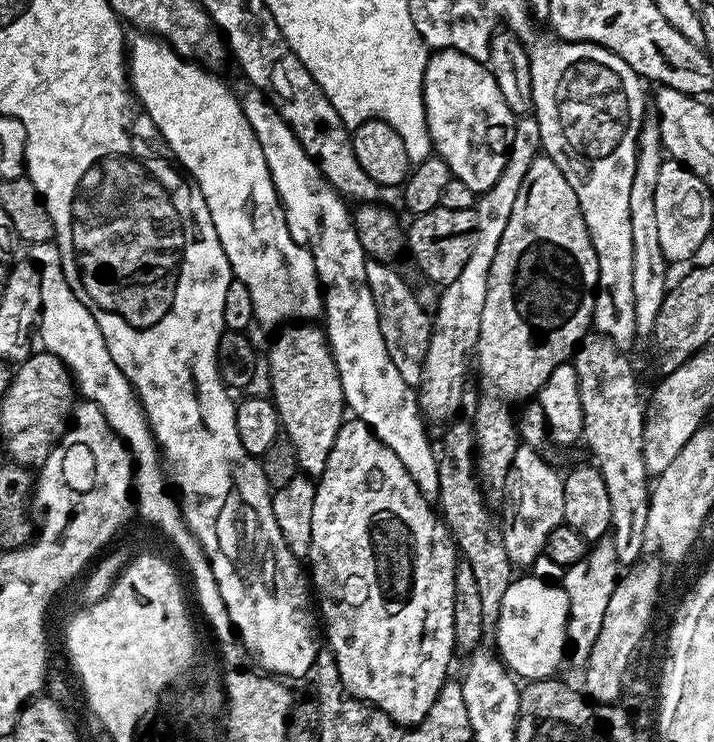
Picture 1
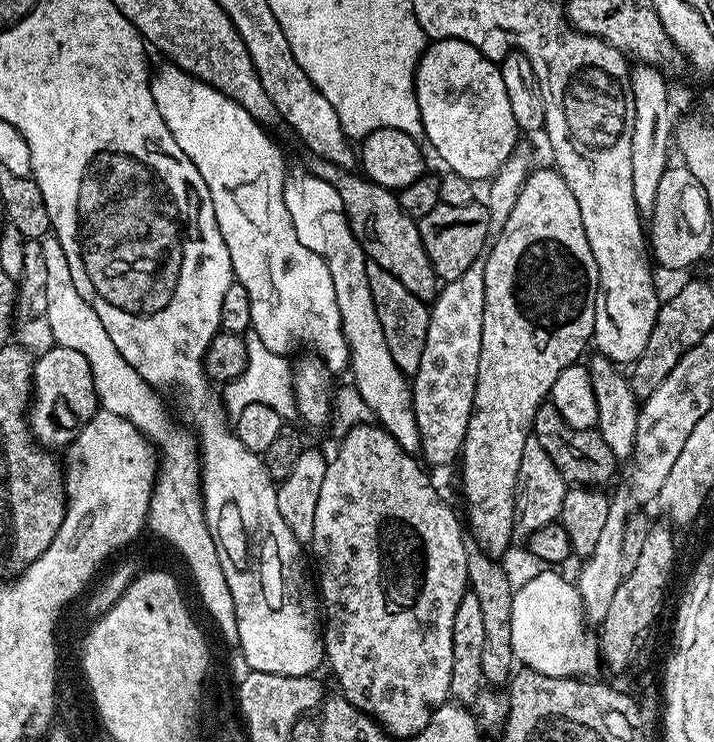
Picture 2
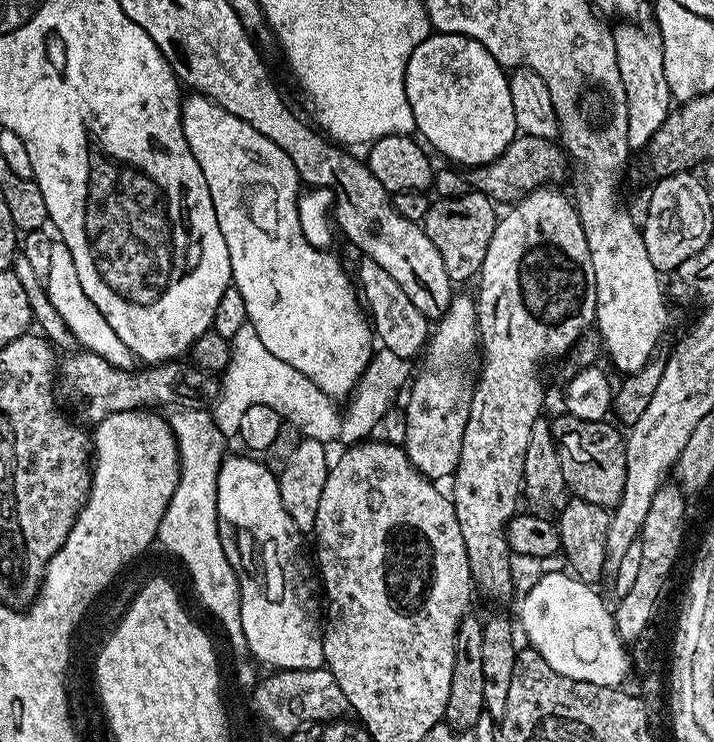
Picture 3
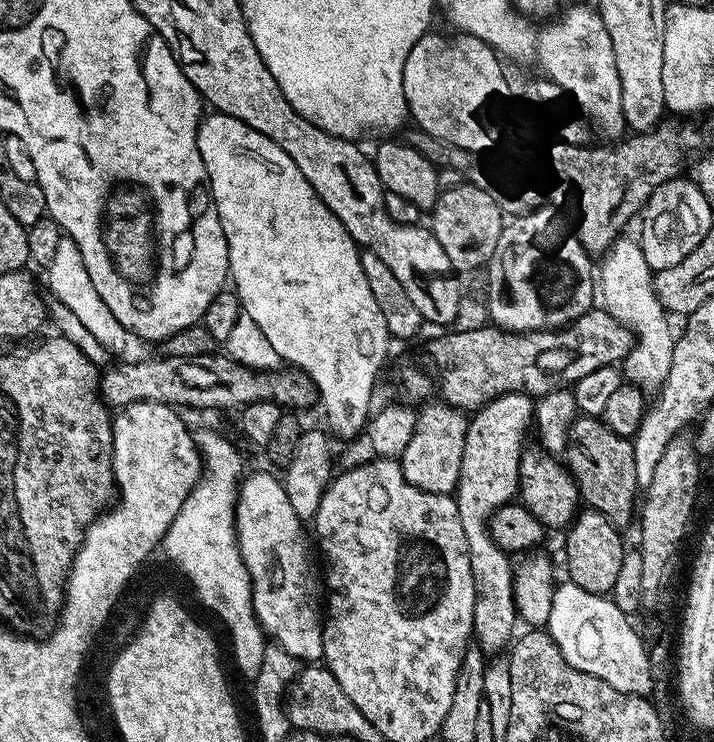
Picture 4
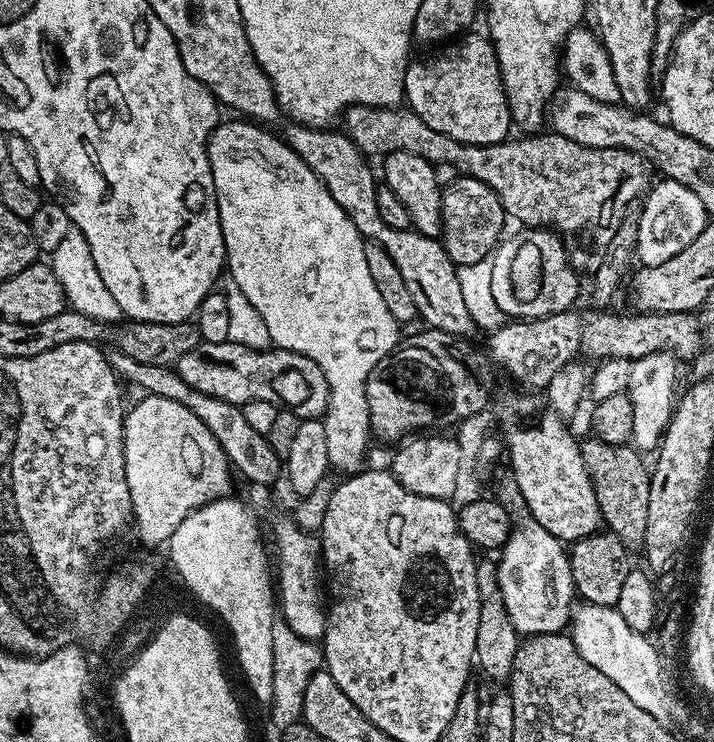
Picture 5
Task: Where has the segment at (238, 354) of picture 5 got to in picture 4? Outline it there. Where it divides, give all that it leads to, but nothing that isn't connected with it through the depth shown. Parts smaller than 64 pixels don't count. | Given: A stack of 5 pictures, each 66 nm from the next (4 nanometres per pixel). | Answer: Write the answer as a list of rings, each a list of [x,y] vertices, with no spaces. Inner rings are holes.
[[[207,352],[201,356],[165,356],[157,355],[157,360],[153,358],[141,358],[135,364],[117,363],[109,367],[103,375],[99,377],[100,394],[105,404],[113,409],[119,410],[126,405],[134,403],[136,400],[153,400],[159,404],[189,404],[192,408],[233,408],[239,409],[246,404],[252,404],[256,400],[274,400],[281,406],[287,406],[292,410],[308,408],[313,403],[317,403],[318,397],[314,382],[306,373],[299,368],[291,366],[281,366],[275,370],[257,370],[248,368],[244,364],[239,364],[237,360],[232,360],[227,354],[217,354]]]

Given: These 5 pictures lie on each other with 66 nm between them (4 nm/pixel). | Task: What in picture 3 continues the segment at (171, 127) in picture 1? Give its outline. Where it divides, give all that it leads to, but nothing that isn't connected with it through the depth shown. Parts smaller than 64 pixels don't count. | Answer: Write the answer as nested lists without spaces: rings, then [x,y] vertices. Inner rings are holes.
[[[199,94],[189,97],[183,101],[180,113],[182,130],[198,166],[202,166],[202,174],[206,174],[206,186],[212,191],[218,230],[222,230],[226,250],[230,250],[232,284],[246,302],[248,323],[258,330],[258,338],[262,338],[270,354],[282,358],[282,362],[290,362],[294,370],[310,378],[328,397],[351,397],[374,359],[374,329],[358,299],[353,277],[351,280],[344,273],[339,258],[331,256],[331,251],[316,248],[304,237],[297,196],[302,181],[294,162],[270,138],[258,134],[242,118],[234,118],[234,114],[222,110],[210,98]]]

